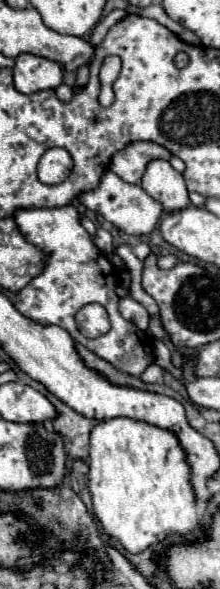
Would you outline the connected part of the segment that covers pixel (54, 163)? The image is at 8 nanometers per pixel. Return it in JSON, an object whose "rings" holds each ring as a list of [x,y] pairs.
{"rings":[[[53,147],[45,151],[39,161],[39,181],[41,183],[63,183],[71,173],[71,155],[65,149]]]}

